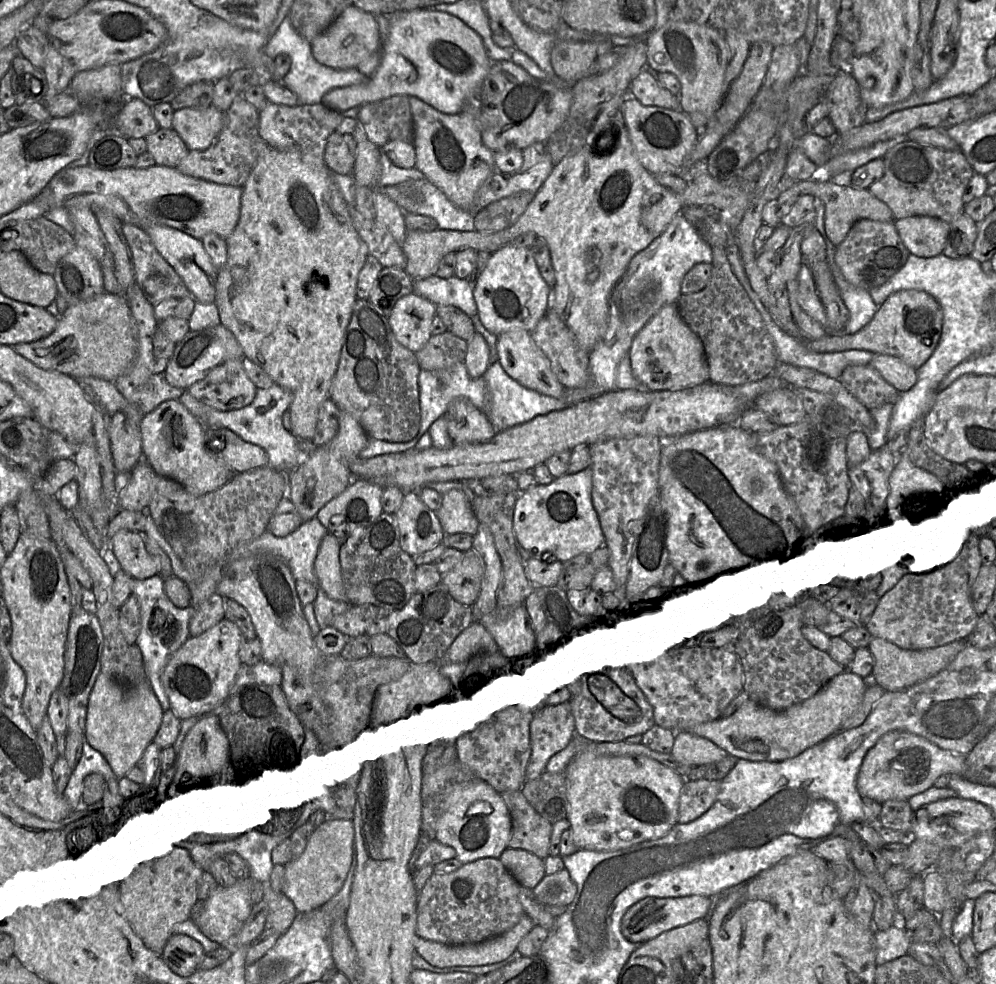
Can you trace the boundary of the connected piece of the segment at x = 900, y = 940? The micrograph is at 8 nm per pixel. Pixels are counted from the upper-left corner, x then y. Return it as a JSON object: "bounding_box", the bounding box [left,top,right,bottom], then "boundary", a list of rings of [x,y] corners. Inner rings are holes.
{"bounding_box":[874,924,911,965],"boundary":[[[895,924],[887,930],[877,931],[874,936],[875,961],[877,965],[908,954],[911,933],[903,925]]]}

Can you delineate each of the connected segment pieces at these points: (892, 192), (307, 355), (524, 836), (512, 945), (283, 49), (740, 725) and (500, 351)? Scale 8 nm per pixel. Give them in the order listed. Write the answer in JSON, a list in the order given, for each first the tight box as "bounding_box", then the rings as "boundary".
[{"bounding_box":[868,140,975,224],"boundary":[[[899,140],[882,157],[884,174],[868,189],[888,205],[895,220],[923,215],[951,224],[964,213],[963,195],[975,172],[961,151]]]},{"bounding_box":[216,147,367,442],"boundary":[[[268,147],[262,153],[247,181],[242,186],[241,211],[239,221],[233,233],[227,237],[227,260],[219,270],[216,280],[216,299],[221,324],[230,330],[243,350],[243,358],[249,359],[261,367],[273,380],[274,384],[287,390],[292,395],[289,407],[291,433],[303,442],[309,442],[316,430],[320,405],[330,399],[330,385],[339,363],[343,337],[350,322],[355,301],[358,275],[363,268],[367,255],[367,244],[354,228],[349,205],[343,198],[338,186],[332,178],[332,171],[327,165],[316,165],[305,162],[299,151],[278,150]]]},{"bounding_box":[501,789,552,859],"boundary":[[[520,789],[506,790],[501,796],[511,816],[508,847],[524,849],[545,859],[549,855],[552,823],[531,806]]]},{"bounding_box":[415,915,535,966],"boundary":[[[523,915],[521,920],[512,929],[502,935],[487,939],[476,944],[452,945],[424,939],[415,938],[415,951],[434,966],[481,966],[494,964],[508,958],[518,947],[522,938],[535,926],[534,920]]]},{"bounding_box":[263,14,367,105],"boundary":[[[289,14],[282,21],[277,31],[269,38],[263,50],[272,59],[279,54],[286,54],[290,57],[290,69],[282,82],[297,95],[299,105],[321,104],[323,96],[330,90],[362,84],[367,81],[367,76],[357,69],[338,70],[319,63],[312,54],[310,43],[294,29]]]},{"bounding_box":[687,669,866,761],"boundary":[[[846,669],[812,697],[785,710],[775,711],[749,698],[728,717],[703,722],[687,730],[708,738],[738,759],[782,761],[799,755],[840,731],[859,706],[866,689],[865,679]]]},{"bounding_box":[496,330,566,397],"boundary":[[[516,330],[498,335],[496,355],[506,373],[524,387],[552,397],[560,397],[564,392],[566,387],[558,380],[550,360],[537,346],[530,332]]]}]

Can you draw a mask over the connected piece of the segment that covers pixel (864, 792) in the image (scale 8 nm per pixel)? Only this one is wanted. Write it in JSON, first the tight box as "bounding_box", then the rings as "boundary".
{"bounding_box":[857,731,967,803],"boundary":[[[907,731],[884,734],[866,753],[857,776],[857,789],[861,796],[883,803],[887,800],[907,800],[930,787],[943,774],[967,777],[966,755],[945,750],[925,737]]]}

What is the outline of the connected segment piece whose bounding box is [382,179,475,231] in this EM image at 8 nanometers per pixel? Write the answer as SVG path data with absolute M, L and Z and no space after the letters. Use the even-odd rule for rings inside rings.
M428 179L409 180L398 185L382 187L383 191L405 212L433 218L439 229L455 231L475 231L474 214L457 207Z

